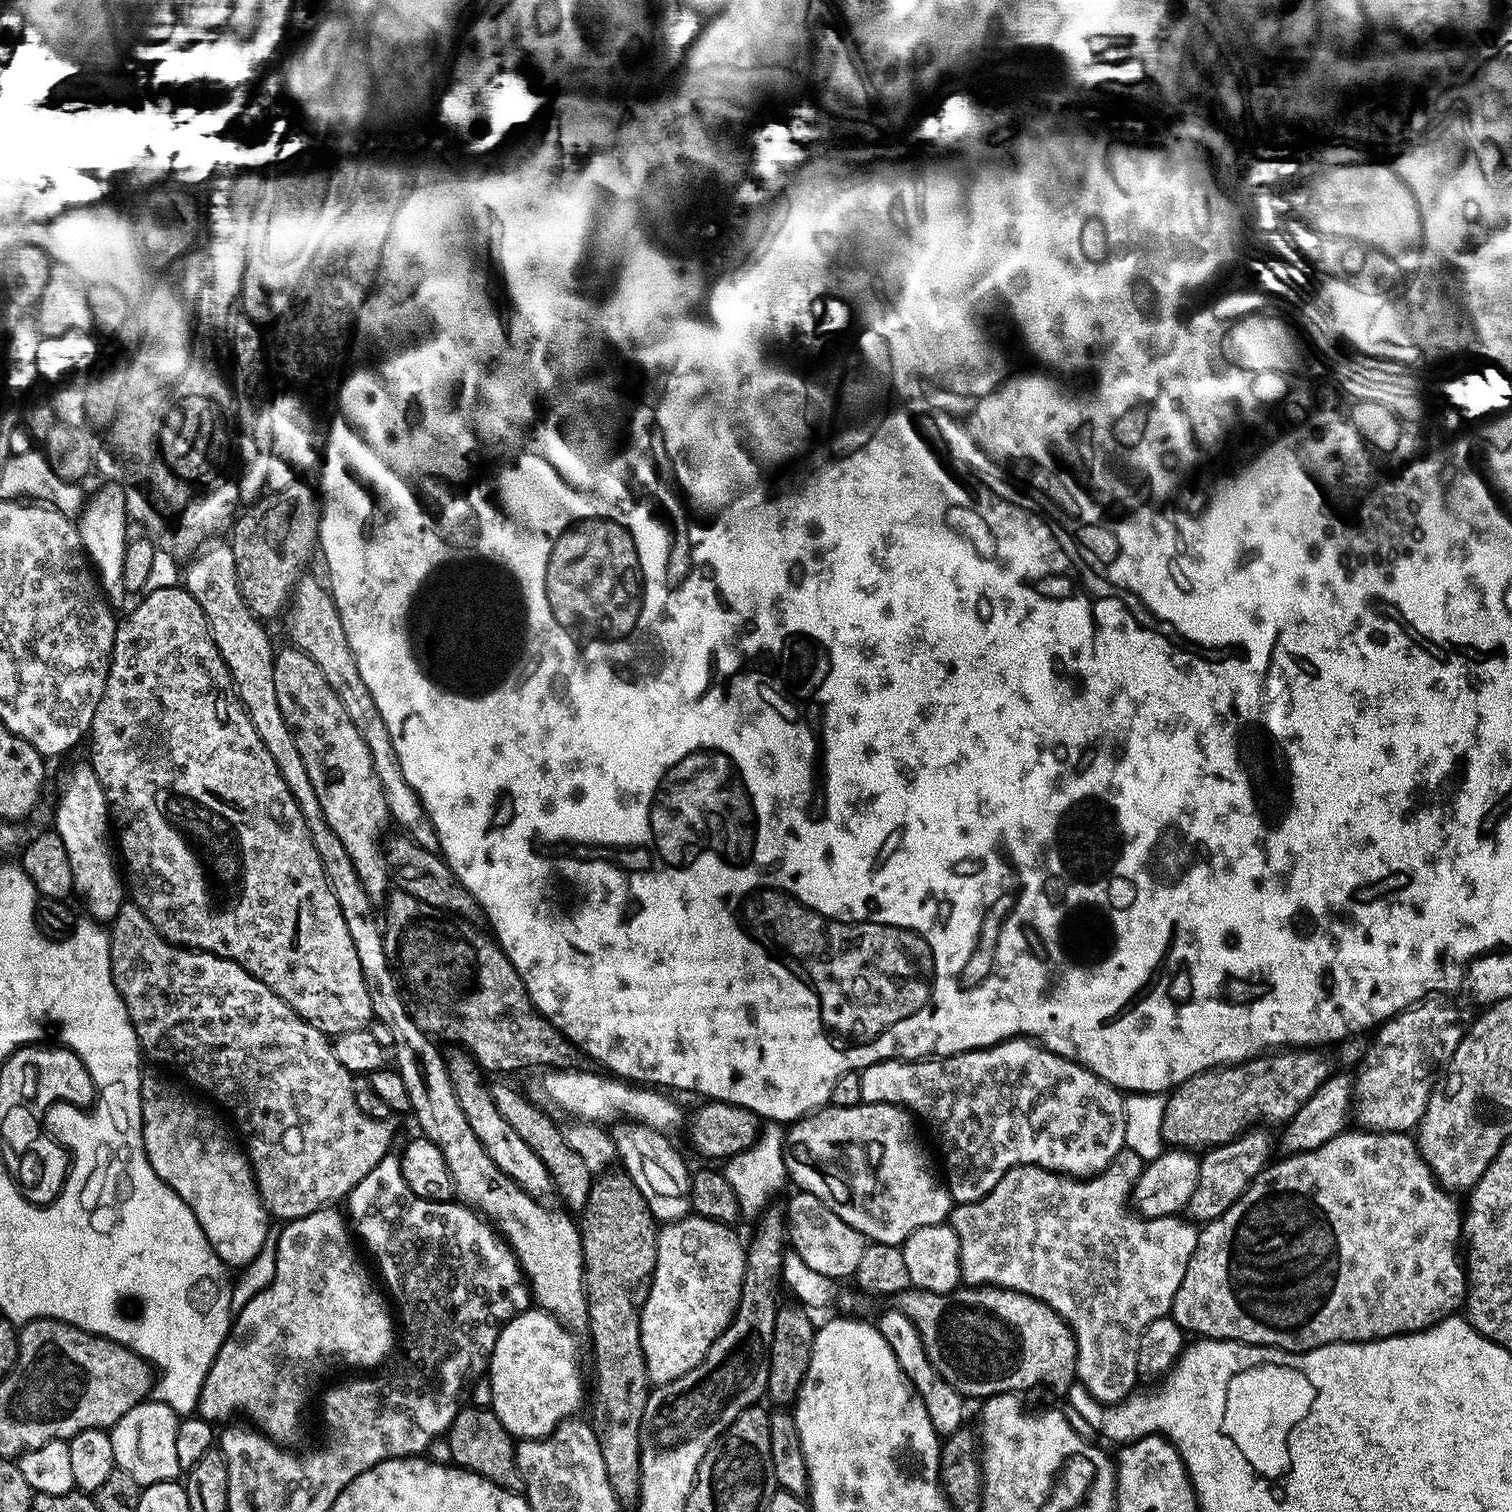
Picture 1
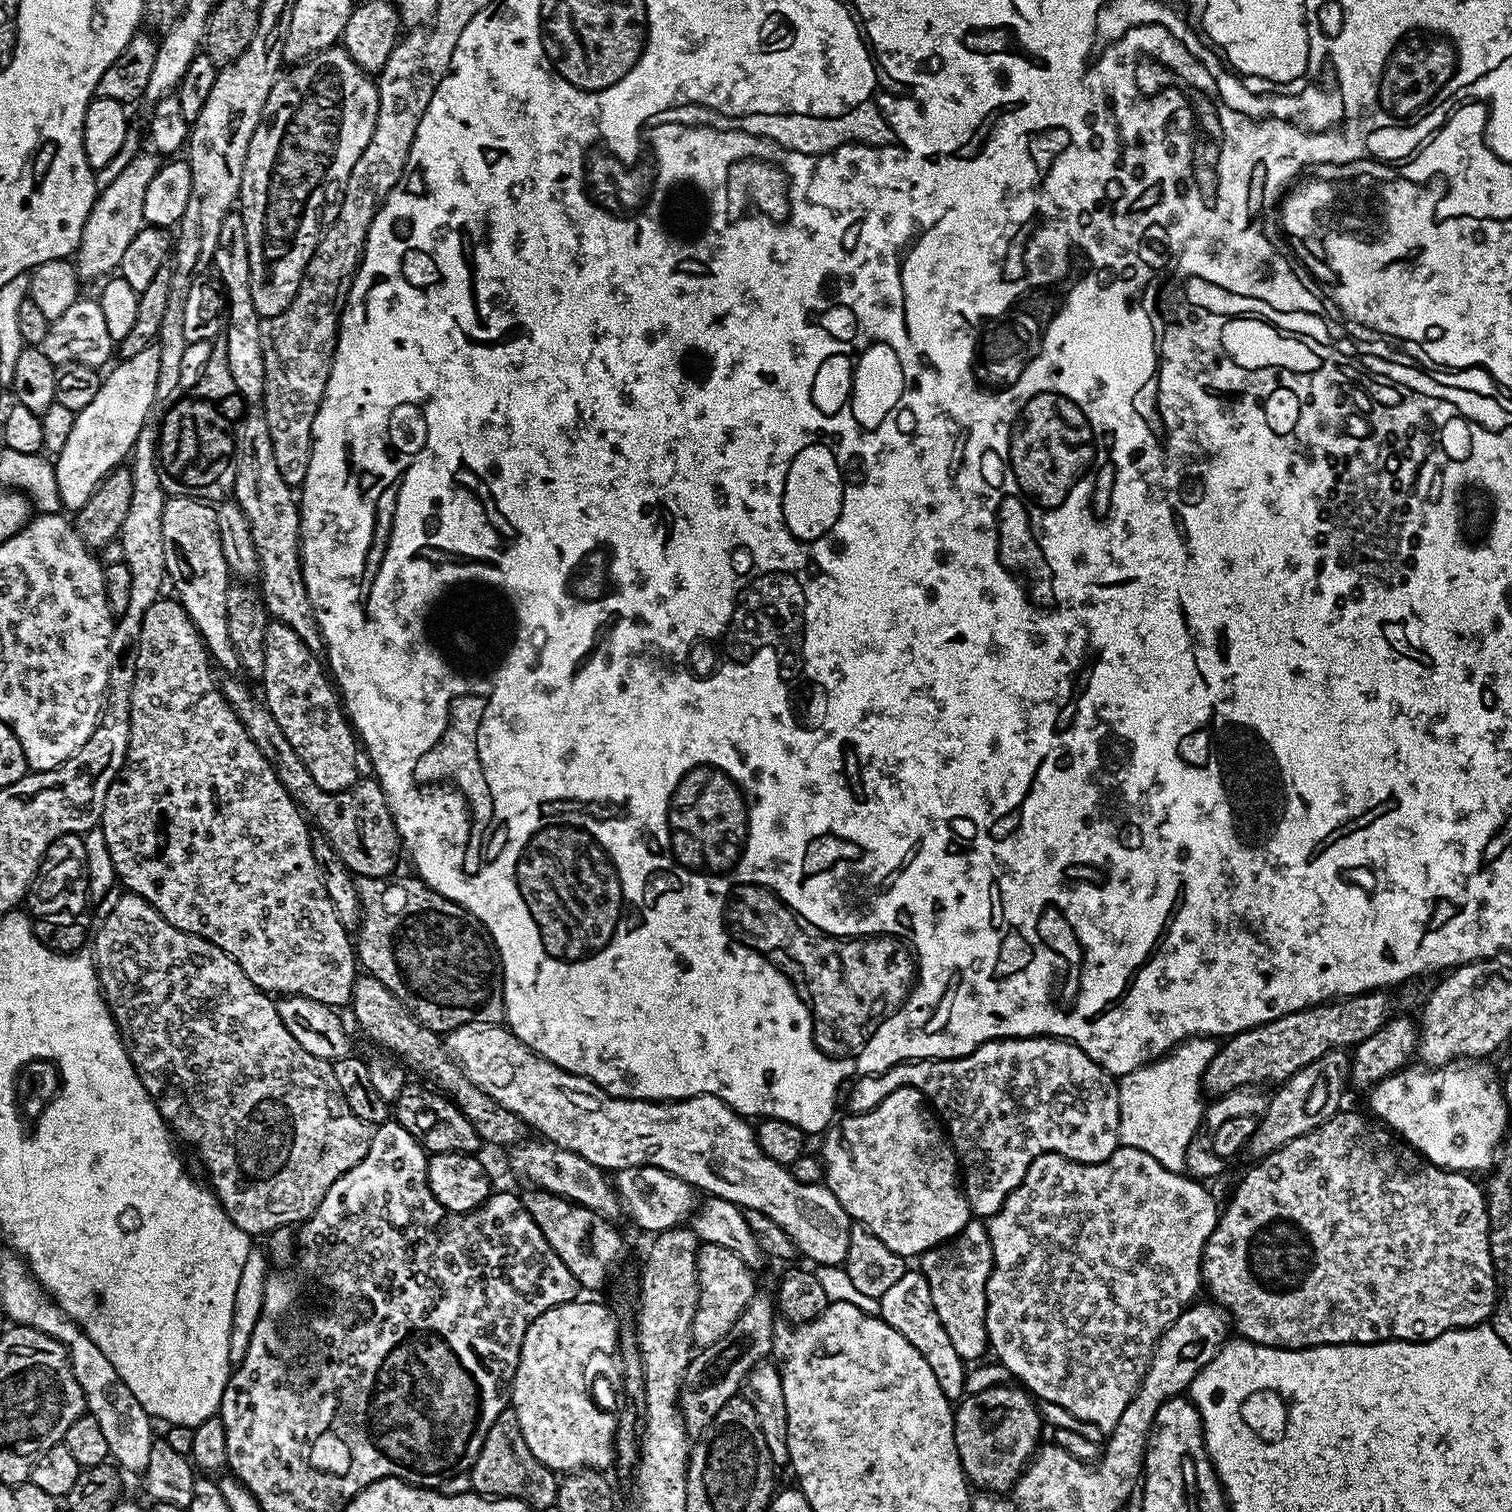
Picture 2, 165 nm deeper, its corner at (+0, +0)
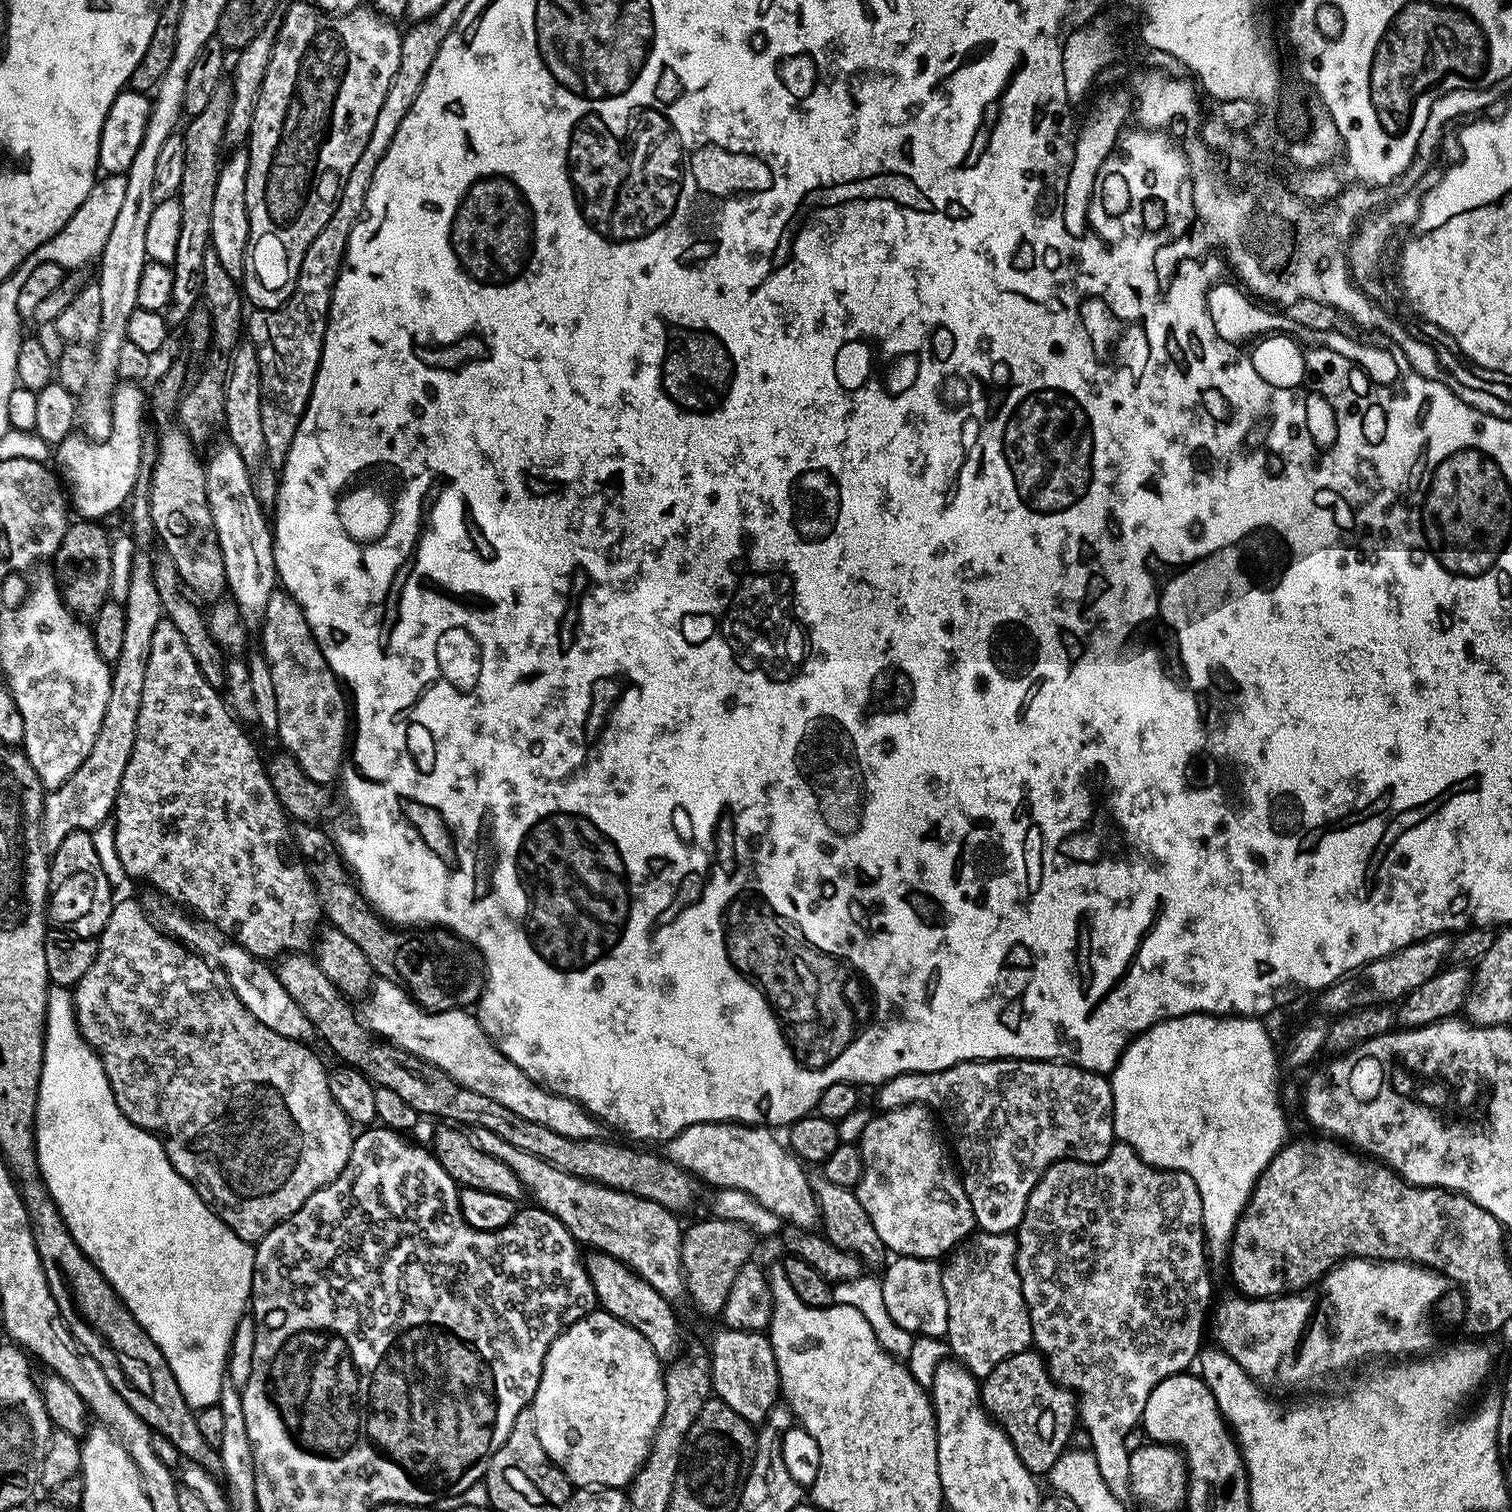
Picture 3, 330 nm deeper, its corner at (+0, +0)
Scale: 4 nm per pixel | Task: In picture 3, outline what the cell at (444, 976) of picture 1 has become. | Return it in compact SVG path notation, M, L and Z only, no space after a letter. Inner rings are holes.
M312 822L297 823L294 828L294 839L296 851L304 859L312 884L316 887L316 897L320 899L323 919L331 927L342 930L342 934L346 934L346 938L350 938L350 942L358 945L358 950L362 950L362 954L366 954L372 972L377 977L398 981L400 987L405 988L408 995L421 1008L426 1008L429 1012L445 1012L451 1008L471 1009L479 1001L486 979L486 969L482 963L482 957L475 947L468 941L460 939L455 932L447 930L393 930L389 927L372 911L368 901L360 893L359 887L350 879L349 869L334 843L333 837L331 840L322 829L316 827L320 826Z

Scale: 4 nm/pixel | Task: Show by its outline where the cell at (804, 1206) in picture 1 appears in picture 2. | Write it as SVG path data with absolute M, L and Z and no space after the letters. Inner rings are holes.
M503 1023L499 1024L463 1024L458 1026L452 1032L447 1033L446 1047L452 1059L459 1064L463 1072L468 1075L470 1082L474 1082L474 1086L478 1086L486 1094L490 1094L490 1098L494 1098L494 1102L498 1102L502 1106L506 1106L506 1110L514 1110L514 1114L518 1114L518 1118L522 1118L529 1129L541 1132L539 1134L545 1141L552 1141L558 1147L565 1148L568 1151L577 1152L582 1158L588 1159L594 1166L603 1170L619 1170L622 1168L637 1168L638 1166L654 1166L666 1170L670 1174L674 1174L678 1178L682 1178L687 1184L691 1184L697 1190L703 1190L708 1196L717 1196L723 1200L728 1200L731 1204L740 1205L741 1209L750 1209L761 1211L768 1218L772 1218L789 1235L790 1239L796 1244L797 1253L801 1257L803 1255L808 1260L813 1260L813 1265L823 1266L826 1268L834 1268L843 1265L846 1258L846 1250L850 1250L850 1230L853 1221L846 1214L846 1210L842 1210L842 1206L838 1202L838 1198L834 1198L834 1194L823 1183L803 1184L800 1180L795 1180L791 1176L789 1169L785 1165L774 1162L770 1158L766 1158L766 1154L762 1154L762 1146L760 1141L756 1139L756 1128L753 1127L745 1117L726 1102L722 1102L717 1096L691 1096L685 1100L669 1100L661 1102L658 1100L623 1100L617 1096L612 1096L609 1092L603 1092L600 1085L594 1081L588 1080L584 1076L575 1076L566 1070L562 1070L558 1066L554 1066L546 1058L542 1058L538 1053L531 1052L530 1049L520 1041L513 1032Z

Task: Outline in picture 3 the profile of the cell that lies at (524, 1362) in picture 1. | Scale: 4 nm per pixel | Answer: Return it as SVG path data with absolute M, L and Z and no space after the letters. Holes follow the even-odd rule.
M593 1310L587 1316L583 1316L581 1320L576 1321L575 1324L567 1325L560 1335L552 1340L552 1345L546 1350L538 1390L530 1402L530 1407L534 1414L534 1427L538 1430L538 1442L542 1442L542 1450L546 1450L548 1457L568 1475L568 1479L572 1481L573 1485L581 1488L627 1489L638 1474L638 1470L646 1462L648 1451L652 1449L652 1440L656 1437L656 1431L662 1422L662 1414L666 1410L662 1362L654 1354L650 1342L646 1342L646 1338L642 1338L642 1334L638 1334L638 1330L634 1330L626 1322L614 1318L609 1312Z

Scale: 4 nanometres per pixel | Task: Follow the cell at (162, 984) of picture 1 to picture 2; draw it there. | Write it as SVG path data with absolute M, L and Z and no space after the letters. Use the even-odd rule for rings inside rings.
M121 895L118 906L114 906L114 910L110 910L110 914L99 922L101 924L96 932L96 952L94 951L96 974L100 977L100 991L104 993L104 1000L112 1012L112 1021L120 1032L120 1040L142 1086L146 1086L165 1124L179 1139L181 1136L196 1147L196 1152L208 1171L207 1183L211 1191L216 1193L224 1213L234 1222L234 1226L253 1238L259 1238L260 1235L263 1237L275 1228L299 1226L309 1220L322 1202L326 1190L334 1186L336 1179L344 1176L346 1170L358 1166L362 1158L366 1158L372 1141L369 1125L363 1124L352 1113L350 1106L346 1106L346 1098L342 1098L342 1090L338 1090L338 1082L334 1079L332 1064L322 1058L314 1058L314 1054L302 1050L302 1046L294 1042L294 1034L282 1026L276 1000L269 993L256 988L254 982L246 978L242 966L234 962L234 958L218 950L218 946L170 926L170 922L159 916L141 896Z

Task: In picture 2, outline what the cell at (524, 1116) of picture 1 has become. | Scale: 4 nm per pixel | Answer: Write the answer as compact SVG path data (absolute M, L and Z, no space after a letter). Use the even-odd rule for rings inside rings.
M367 974L357 975L352 987L350 1011L352 1011L353 1018L356 1019L357 1026L374 1043L381 1044L385 1048L381 1048L385 1053L391 1054L401 1061L404 1059L405 1065L413 1064L418 1071L425 1072L429 1076L427 1079L449 1100L454 1101L458 1110L462 1110L462 1114L466 1114L466 1118L470 1118L470 1126L474 1126L474 1130L478 1130L481 1141L485 1145L497 1144L498 1147L508 1150L517 1142L523 1141L527 1137L524 1135L529 1135L528 1125L522 1118L518 1118L518 1114L514 1114L514 1110L506 1110L506 1106L494 1102L494 1098L490 1098L490 1094L486 1094L478 1086L474 1086L474 1082L470 1082L468 1075L452 1059L441 1033L422 1026L422 1022L414 1019L408 1013L406 1005L394 993L386 990L386 986L382 986L382 982L378 982L378 978Z

